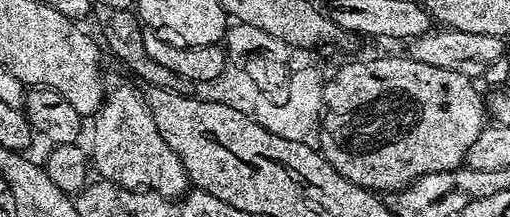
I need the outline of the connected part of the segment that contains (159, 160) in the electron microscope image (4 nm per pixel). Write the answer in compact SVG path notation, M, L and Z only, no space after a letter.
M117 89L113 94L104 98L103 104L97 110L92 118L93 124L93 153L91 149L91 165L98 169L100 176L106 181L112 181L114 185L122 185L125 189L136 189L161 193L165 197L174 199L180 198L187 189L187 178L185 168L179 159L179 155L175 155L175 151L171 151L171 147L167 147L167 143L163 139L163 135L159 135L159 127L155 127L155 119L150 113L148 104L133 89Z

